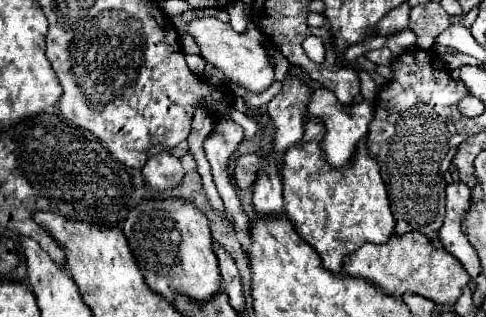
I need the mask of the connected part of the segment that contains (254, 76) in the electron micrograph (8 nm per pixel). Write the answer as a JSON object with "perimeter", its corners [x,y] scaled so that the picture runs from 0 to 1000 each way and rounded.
{"perimeter":[[[416,50],[416,57],[399,57],[383,82],[366,88],[366,107],[395,114],[403,126],[403,139],[412,145],[412,177],[424,196],[453,215],[469,252],[498,265],[514,290],[539,290],[564,259],[564,215],[551,196],[547,158],[539,145],[543,120],[539,120],[535,95],[523,95],[523,82],[514,82],[506,107],[486,107],[473,76],[461,76],[440,50]]]}

